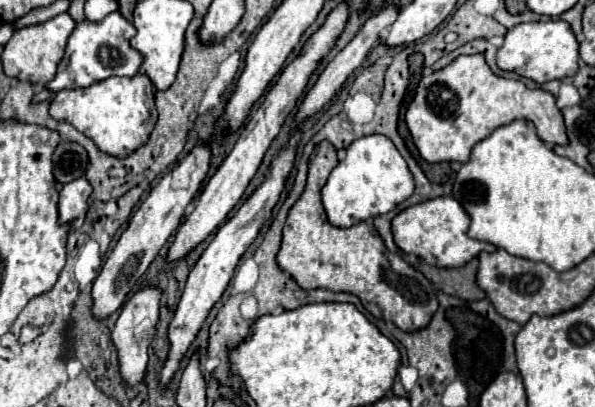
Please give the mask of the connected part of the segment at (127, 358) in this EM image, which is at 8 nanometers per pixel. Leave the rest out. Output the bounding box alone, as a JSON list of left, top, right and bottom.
[112,289,160,387]

